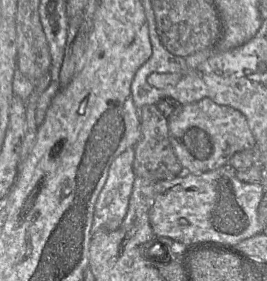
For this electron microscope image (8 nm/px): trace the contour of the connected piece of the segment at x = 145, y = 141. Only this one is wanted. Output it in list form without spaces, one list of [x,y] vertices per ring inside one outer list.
[[[156,105],[139,109],[141,137],[134,146],[135,176],[149,180],[173,179],[185,172],[169,140],[168,119]]]

